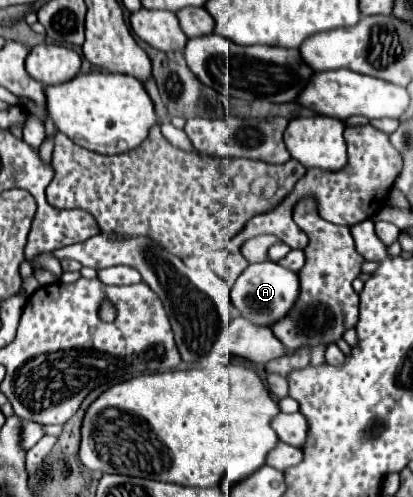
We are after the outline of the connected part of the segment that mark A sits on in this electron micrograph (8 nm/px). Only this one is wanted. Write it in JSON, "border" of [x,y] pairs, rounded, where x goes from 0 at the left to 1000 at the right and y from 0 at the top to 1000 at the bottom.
{"border":[[[666,527],[603,531],[588,543],[588,551],[574,559],[574,567],[559,584],[559,604],[564,604],[569,620],[584,628],[584,636],[627,656],[651,656],[671,644],[680,644],[705,624],[705,612],[719,604],[719,596],[724,596],[719,551]]]}

